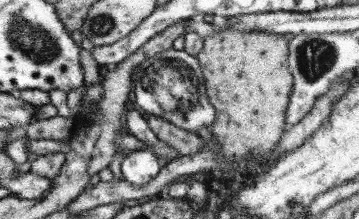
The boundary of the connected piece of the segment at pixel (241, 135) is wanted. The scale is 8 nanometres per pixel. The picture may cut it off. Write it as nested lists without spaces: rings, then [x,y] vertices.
[[[225,29],[224,31],[219,31],[218,33],[213,33],[212,35],[207,35],[203,38],[201,50],[195,57],[198,60],[202,77],[204,78],[204,85],[209,104],[215,111],[215,120],[208,129],[215,136],[217,142],[221,144],[220,151],[217,151],[215,148],[212,149],[212,151],[214,153],[219,153],[224,159],[229,160],[240,159],[241,157],[245,157],[246,159],[256,159],[259,155],[270,151],[278,143],[281,133],[288,127],[284,121],[285,109],[287,108],[288,98],[292,89],[292,76],[286,61],[288,59],[288,40],[284,38],[283,35],[275,33],[264,33],[259,31],[245,32]]]

